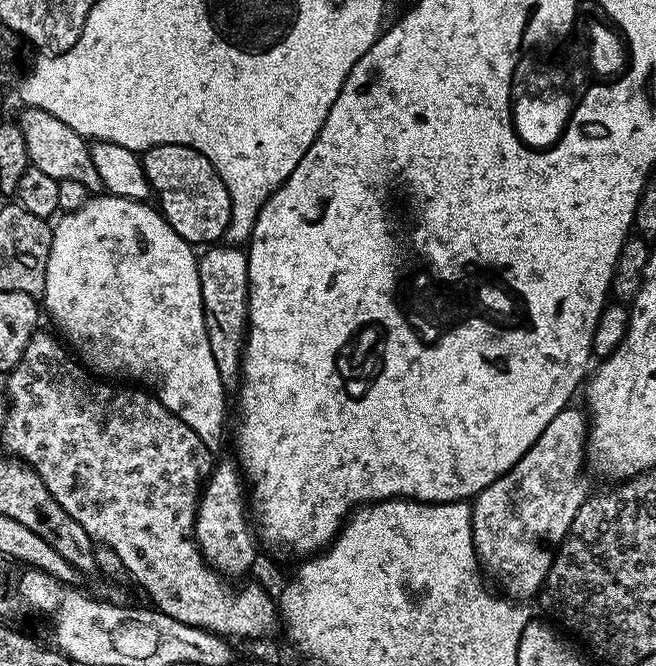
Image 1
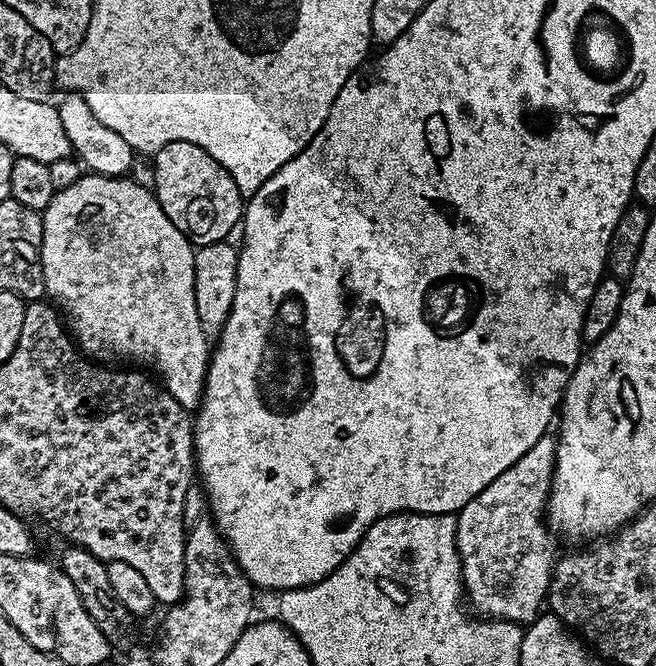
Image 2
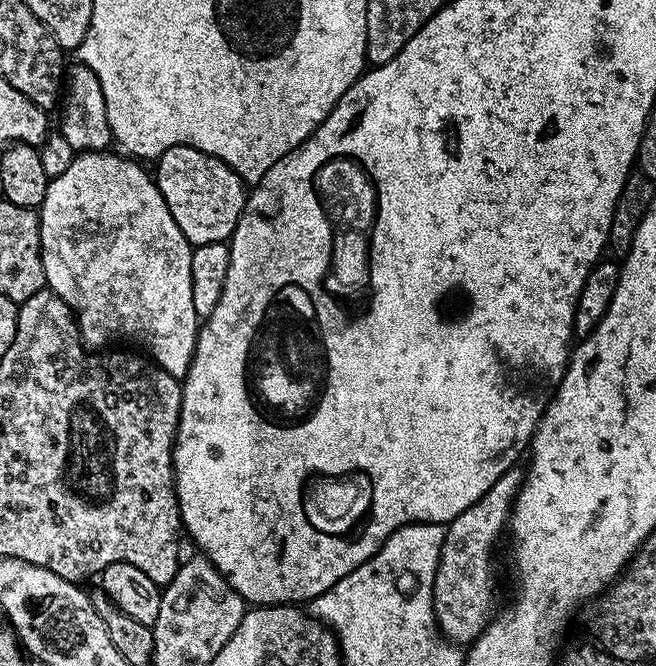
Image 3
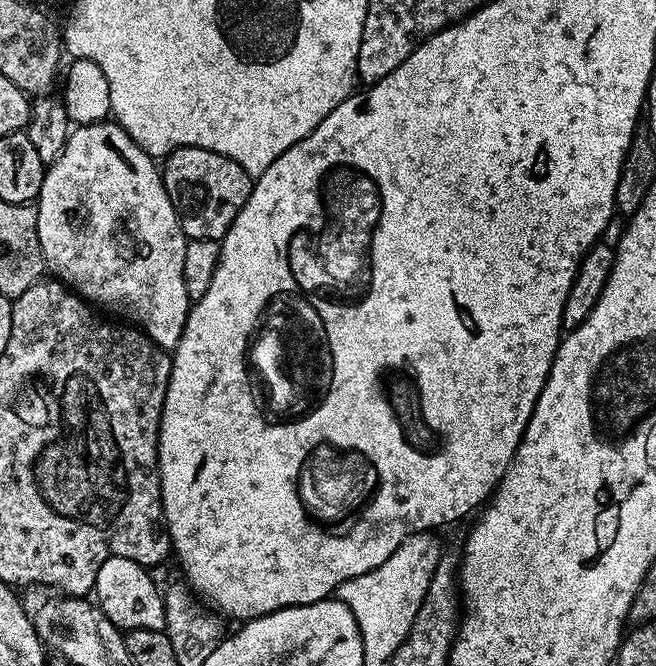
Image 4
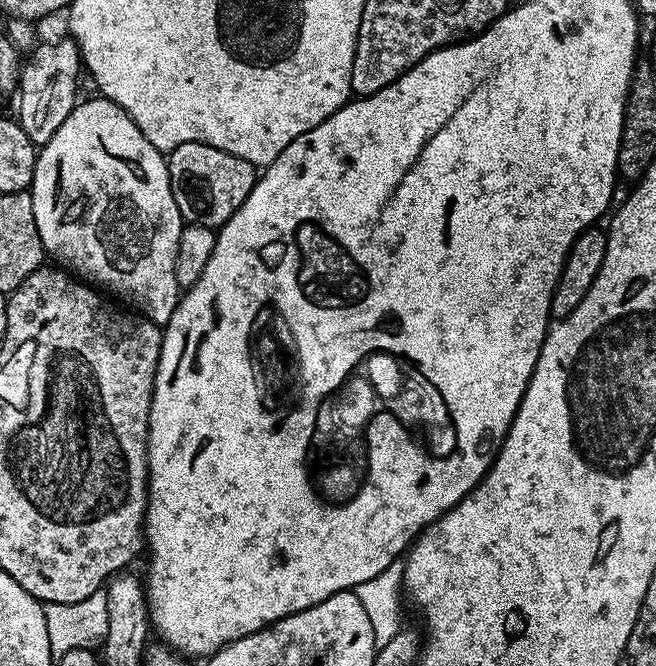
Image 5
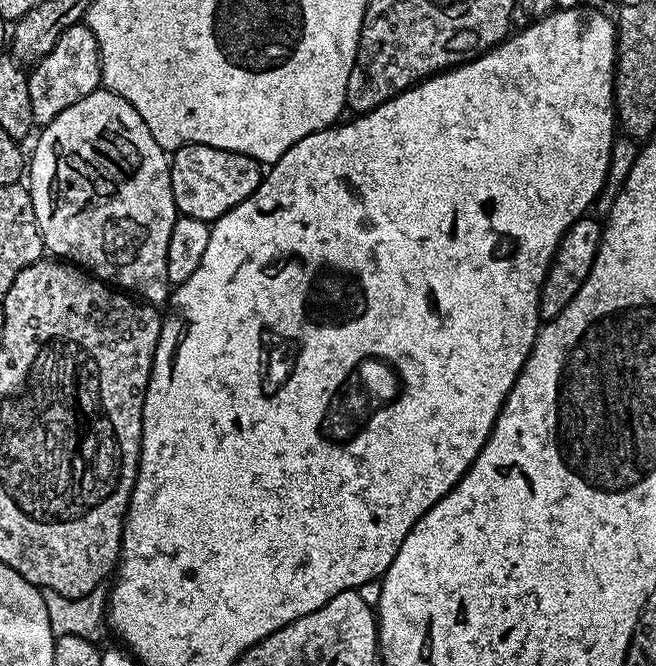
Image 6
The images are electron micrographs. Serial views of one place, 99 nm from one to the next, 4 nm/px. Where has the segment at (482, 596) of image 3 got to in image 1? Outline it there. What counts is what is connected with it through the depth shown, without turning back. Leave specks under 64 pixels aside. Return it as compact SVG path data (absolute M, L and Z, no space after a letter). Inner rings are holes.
M569 406L554 414L550 426L522 459L471 501L476 559L483 571L500 583L499 591L505 597L528 598L524 596L537 595L543 589L556 549L590 495L584 477L589 421L580 412Z

